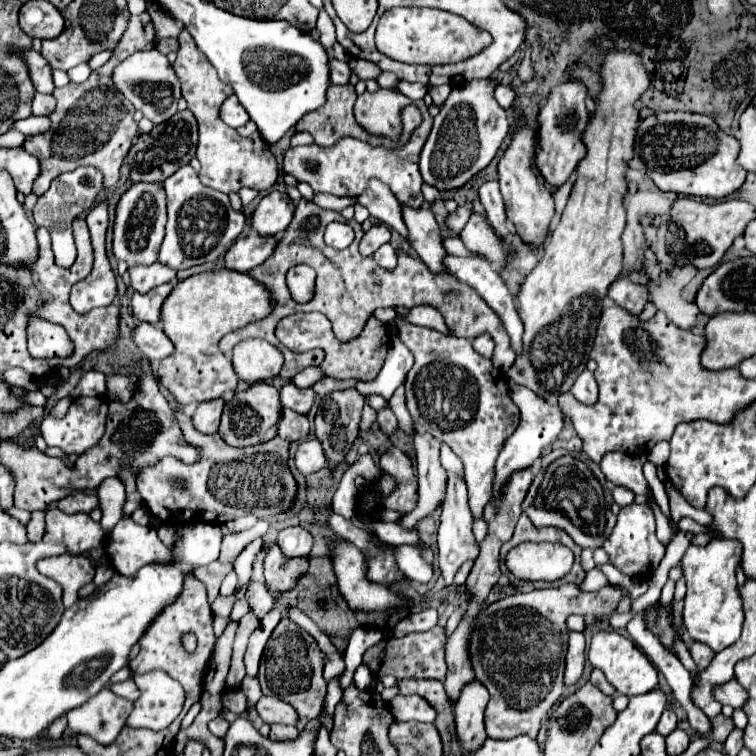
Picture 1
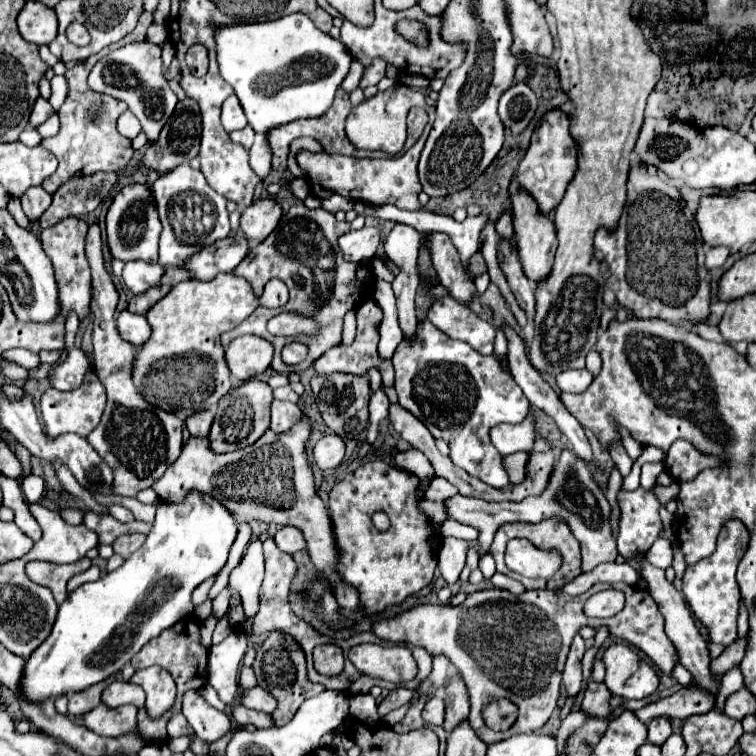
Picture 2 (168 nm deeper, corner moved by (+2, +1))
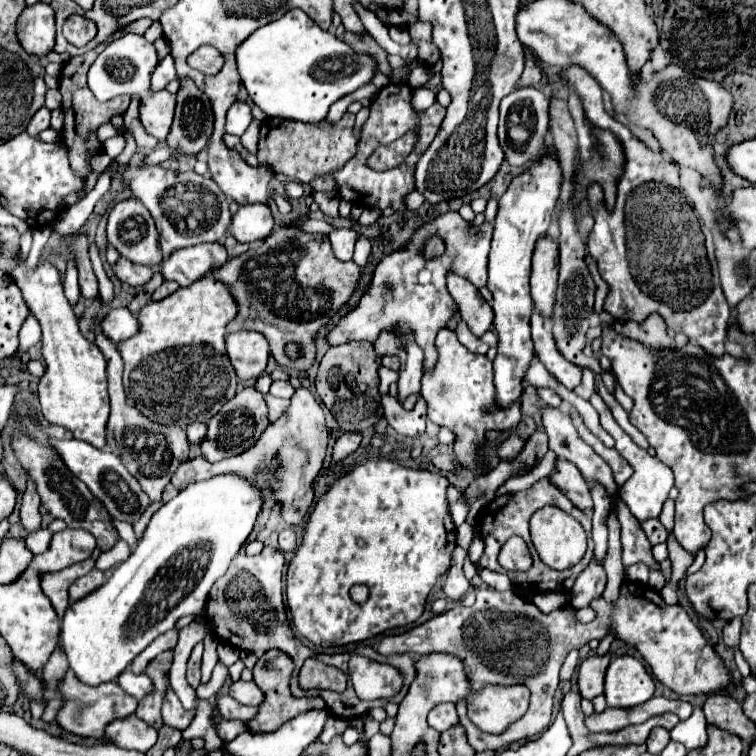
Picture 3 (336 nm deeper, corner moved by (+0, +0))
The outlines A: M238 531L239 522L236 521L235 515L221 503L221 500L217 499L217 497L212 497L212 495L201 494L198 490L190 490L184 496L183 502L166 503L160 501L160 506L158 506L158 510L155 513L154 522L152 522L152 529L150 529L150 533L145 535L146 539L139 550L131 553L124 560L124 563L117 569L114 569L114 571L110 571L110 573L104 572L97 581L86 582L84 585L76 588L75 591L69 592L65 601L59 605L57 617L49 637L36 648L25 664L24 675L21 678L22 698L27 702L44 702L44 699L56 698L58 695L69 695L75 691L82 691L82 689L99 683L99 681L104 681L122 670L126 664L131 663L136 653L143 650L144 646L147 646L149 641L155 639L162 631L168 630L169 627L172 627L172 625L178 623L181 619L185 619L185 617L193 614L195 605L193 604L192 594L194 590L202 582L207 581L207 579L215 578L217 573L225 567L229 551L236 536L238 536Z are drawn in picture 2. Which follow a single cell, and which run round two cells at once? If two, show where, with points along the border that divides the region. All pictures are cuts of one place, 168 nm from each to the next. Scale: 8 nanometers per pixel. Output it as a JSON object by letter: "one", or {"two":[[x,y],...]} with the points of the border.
{"A":"one"}

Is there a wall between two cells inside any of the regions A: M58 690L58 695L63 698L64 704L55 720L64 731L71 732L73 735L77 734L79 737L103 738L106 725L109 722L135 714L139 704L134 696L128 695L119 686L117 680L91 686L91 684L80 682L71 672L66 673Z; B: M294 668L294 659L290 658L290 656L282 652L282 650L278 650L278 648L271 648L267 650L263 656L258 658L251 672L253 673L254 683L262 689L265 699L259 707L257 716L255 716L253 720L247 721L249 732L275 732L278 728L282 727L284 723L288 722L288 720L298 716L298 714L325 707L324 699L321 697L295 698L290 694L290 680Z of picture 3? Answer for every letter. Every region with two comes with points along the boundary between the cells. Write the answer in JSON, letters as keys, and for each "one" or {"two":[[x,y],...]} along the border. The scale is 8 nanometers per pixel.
{"A":"one","B":"one"}

